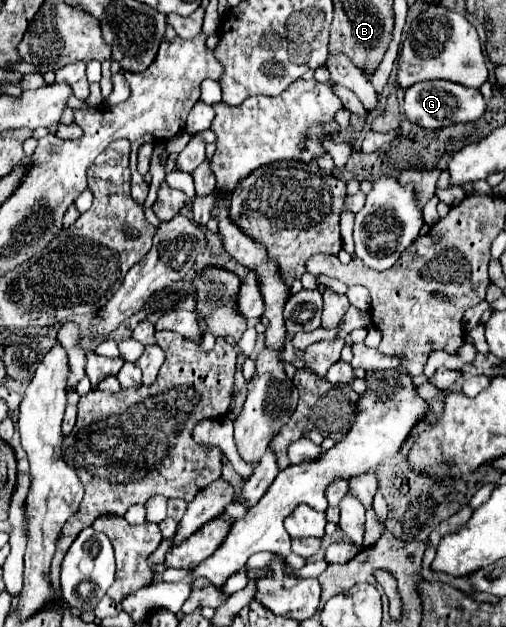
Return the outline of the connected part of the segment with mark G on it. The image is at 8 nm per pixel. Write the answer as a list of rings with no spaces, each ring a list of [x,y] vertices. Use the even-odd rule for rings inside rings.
[[[424,81],[412,85],[404,93],[404,115],[410,123],[426,129],[436,131],[440,127],[450,127],[454,123],[468,123],[476,121],[484,115],[486,103],[478,89],[470,89],[464,85],[454,85],[450,81]]]

